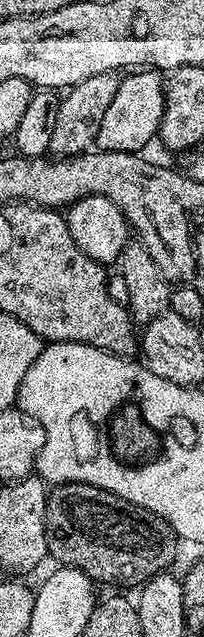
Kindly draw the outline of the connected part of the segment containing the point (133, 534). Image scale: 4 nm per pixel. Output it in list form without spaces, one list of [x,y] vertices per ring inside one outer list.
[[[61,483],[48,490],[47,504],[45,505],[45,533],[47,534],[47,554],[52,560],[55,558],[59,562],[56,564],[67,569],[80,571],[83,576],[99,585],[102,585],[102,583],[136,583],[136,585],[142,585],[147,580],[152,579],[154,575],[166,572],[170,568],[167,566],[175,559],[176,533],[166,521],[157,517],[157,513],[153,513],[141,505],[133,505],[105,489],[97,489],[93,485],[85,485],[84,483]]]

